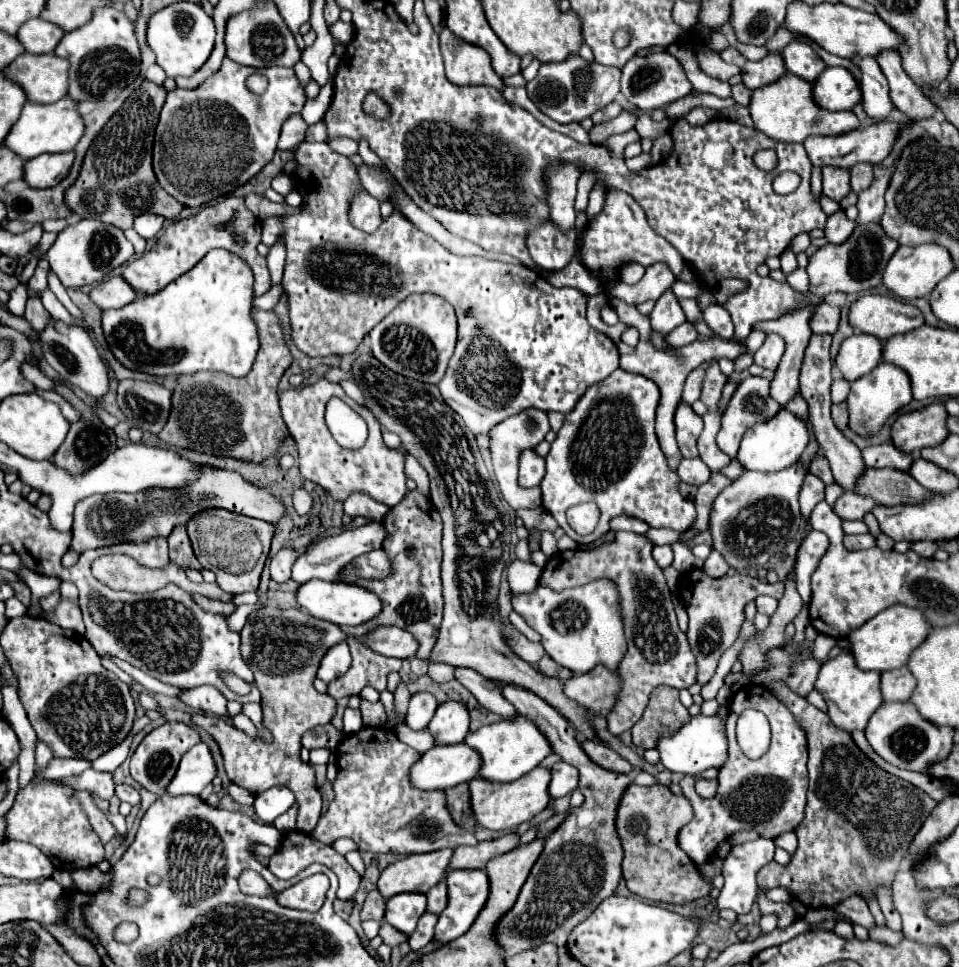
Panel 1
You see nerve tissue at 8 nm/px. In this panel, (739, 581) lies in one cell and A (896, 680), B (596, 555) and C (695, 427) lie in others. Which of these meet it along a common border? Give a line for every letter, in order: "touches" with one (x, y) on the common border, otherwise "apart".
A: apart
B: touches (694, 655)
C: apart

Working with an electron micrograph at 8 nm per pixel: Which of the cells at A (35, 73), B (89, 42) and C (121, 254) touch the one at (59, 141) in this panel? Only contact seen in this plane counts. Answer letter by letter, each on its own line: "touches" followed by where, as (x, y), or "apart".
A: touches (47, 103)
B: touches (73, 99)
C: apart

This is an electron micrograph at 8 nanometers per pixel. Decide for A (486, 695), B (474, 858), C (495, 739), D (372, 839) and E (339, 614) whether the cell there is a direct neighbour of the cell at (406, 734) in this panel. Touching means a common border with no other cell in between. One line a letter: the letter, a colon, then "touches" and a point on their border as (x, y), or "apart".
A: apart
B: apart
C: apart
D: touches (406, 743)
E: apart

